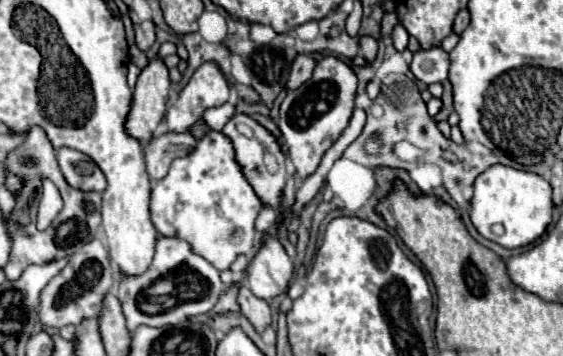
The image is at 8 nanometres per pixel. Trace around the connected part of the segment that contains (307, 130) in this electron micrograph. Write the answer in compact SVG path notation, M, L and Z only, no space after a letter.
M325 56L321 62L317 62L317 68L309 84L305 82L297 90L287 92L281 104L279 130L289 148L289 158L301 178L311 176L317 170L325 150L347 128L349 118L355 110L355 92L357 76L353 68L335 56Z

